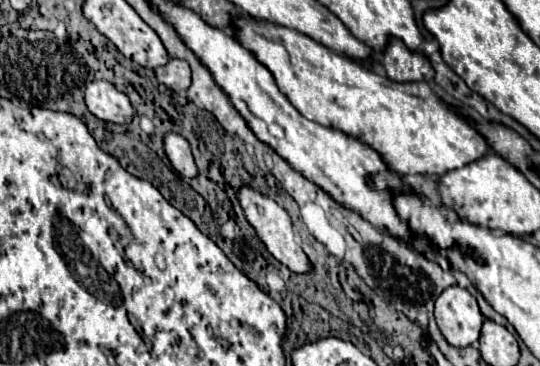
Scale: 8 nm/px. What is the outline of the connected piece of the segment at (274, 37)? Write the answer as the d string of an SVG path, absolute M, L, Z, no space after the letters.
M252 16L232 18L230 28L236 40L272 72L278 88L304 118L368 144L380 154L384 164L400 176L440 176L488 152L486 140L466 118L450 112L448 104L434 94L426 82L394 82L296 30Z

